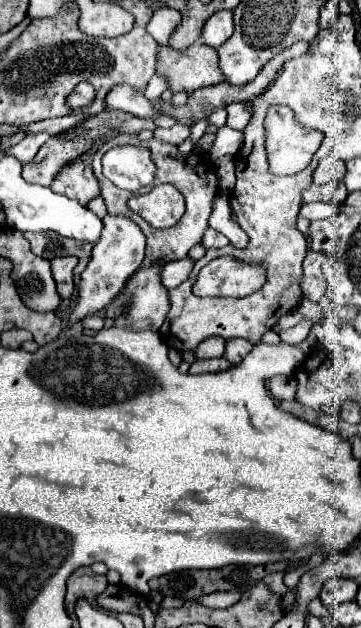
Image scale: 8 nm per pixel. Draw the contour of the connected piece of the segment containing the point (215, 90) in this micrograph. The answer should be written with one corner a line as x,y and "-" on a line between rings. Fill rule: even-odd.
298,42
298,44
294,44
294,46
290,46
288,50
284,50
284,52
280,52
278,56
274,56
262,70
260,70
260,74
250,82
250,84
244,84
244,86
230,86
230,84
226,84
226,82
222,82
222,84
214,84
214,86
206,86
206,88
200,88
200,90
194,90
190,96
188,96
188,102
186,102
186,106
182,106
182,108
172,108
172,106
166,106
162,100
156,100
156,102
152,102
154,104
154,108
158,108
158,110
162,110
164,114
170,114
170,116
174,116
176,120
182,120
182,118
190,118
190,120
194,120
194,122
198,122
198,120
202,120
202,118
206,118
212,110
216,110
216,108
222,108
222,106
228,106
228,104
232,104
232,102
248,102
248,100
252,100
252,98
256,98
258,94
262,94
268,86
270,86
270,82
276,78
276,74
278,74
278,70
282,68
282,64
286,62
286,60
290,60
290,58
296,58
296,56
302,56
302,54
306,54
308,52
308,42

